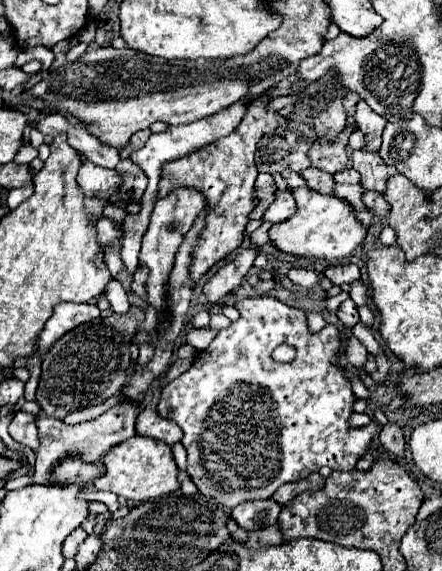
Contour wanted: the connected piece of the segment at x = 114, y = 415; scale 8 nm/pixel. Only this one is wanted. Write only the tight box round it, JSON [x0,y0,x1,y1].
[33,402,139,486]

